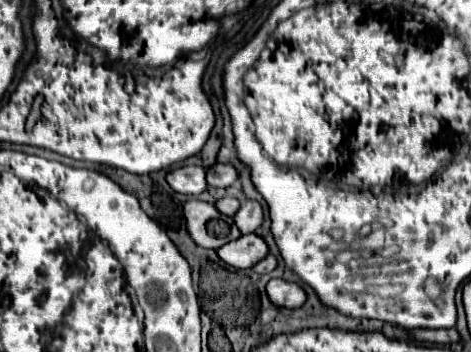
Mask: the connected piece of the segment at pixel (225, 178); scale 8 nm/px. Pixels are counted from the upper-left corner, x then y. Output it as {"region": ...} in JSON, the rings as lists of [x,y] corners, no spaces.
{"region":[[[215,163],[213,167],[207,169],[207,183],[211,187],[227,189],[235,181],[239,181],[239,171],[233,165],[229,165],[229,163]]]}

